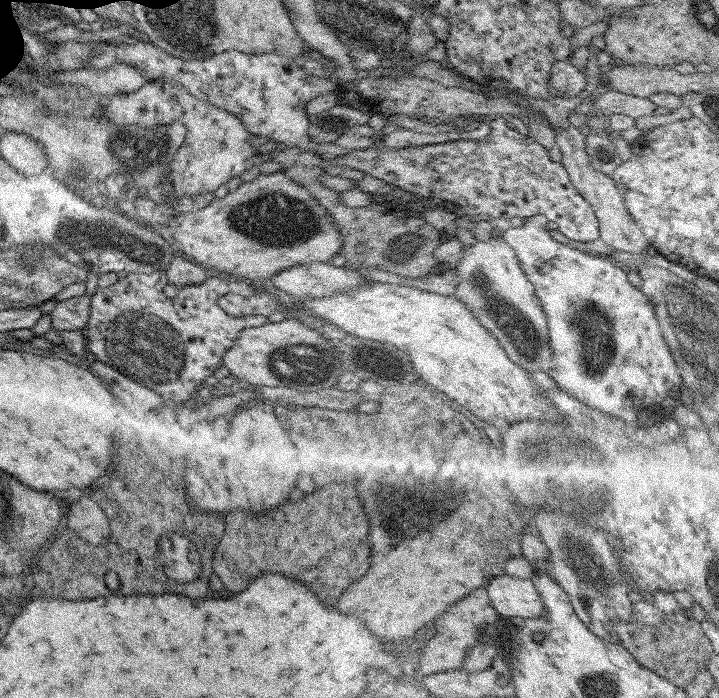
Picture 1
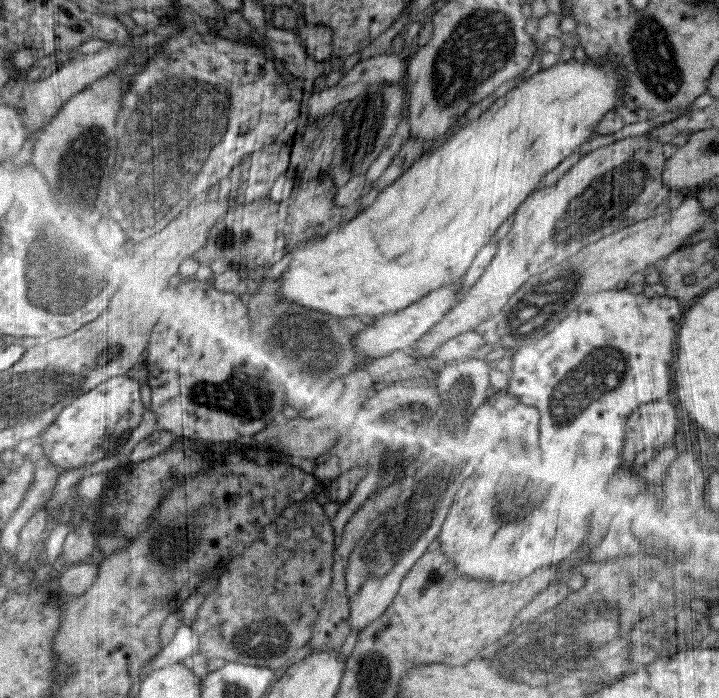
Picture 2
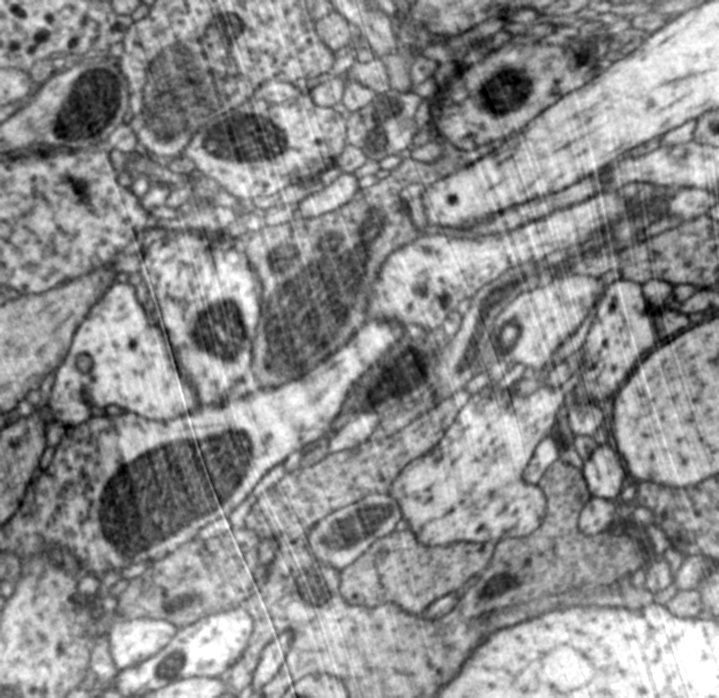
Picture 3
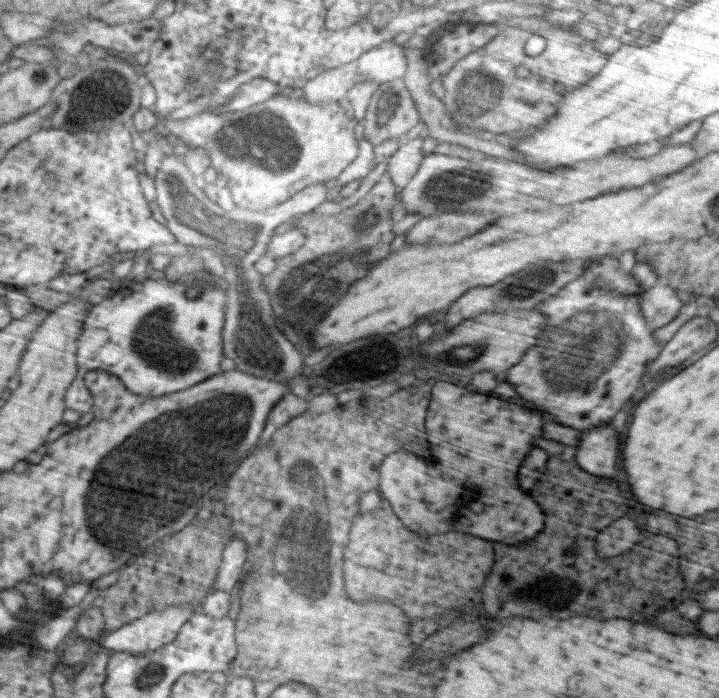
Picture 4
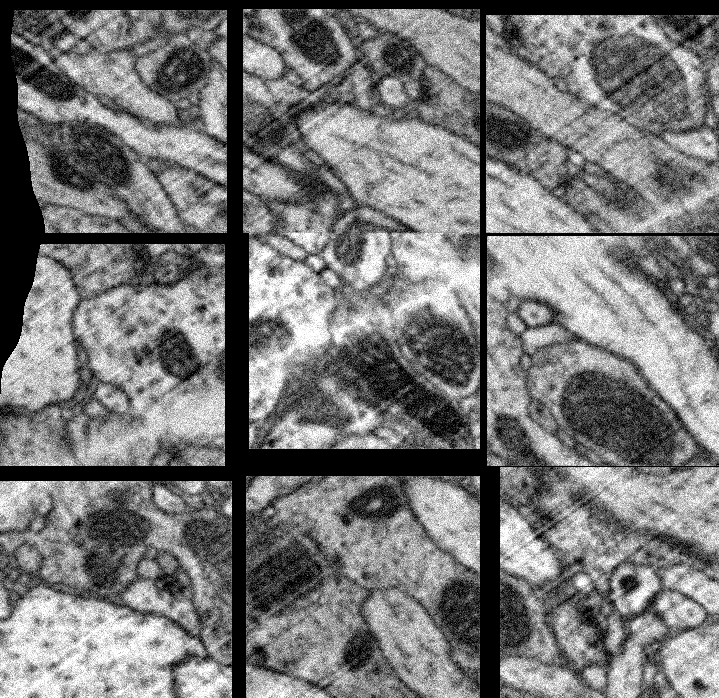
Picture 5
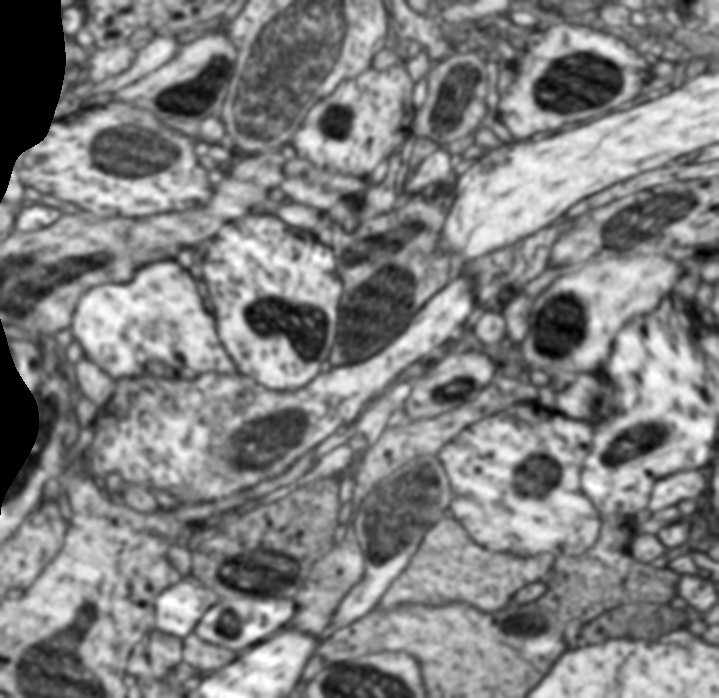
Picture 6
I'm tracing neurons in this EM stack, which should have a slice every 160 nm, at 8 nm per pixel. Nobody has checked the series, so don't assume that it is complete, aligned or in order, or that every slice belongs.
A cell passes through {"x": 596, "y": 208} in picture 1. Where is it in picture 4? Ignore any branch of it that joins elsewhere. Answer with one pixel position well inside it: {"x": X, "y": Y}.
{"x": 49, "y": 367}

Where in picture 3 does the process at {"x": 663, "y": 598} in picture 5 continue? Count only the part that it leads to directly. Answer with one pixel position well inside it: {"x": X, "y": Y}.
{"x": 187, "y": 696}

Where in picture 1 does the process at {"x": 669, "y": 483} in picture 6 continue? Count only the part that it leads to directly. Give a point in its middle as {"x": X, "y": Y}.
{"x": 161, "y": 343}

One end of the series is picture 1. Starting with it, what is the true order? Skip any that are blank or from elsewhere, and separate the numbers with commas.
1, 4, 3, 6, 2, 5

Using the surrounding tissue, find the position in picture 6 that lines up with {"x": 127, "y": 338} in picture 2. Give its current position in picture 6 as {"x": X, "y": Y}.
{"x": 174, "y": 231}

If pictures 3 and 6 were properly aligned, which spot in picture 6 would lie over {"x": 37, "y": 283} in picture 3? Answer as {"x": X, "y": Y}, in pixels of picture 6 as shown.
{"x": 106, "y": 216}

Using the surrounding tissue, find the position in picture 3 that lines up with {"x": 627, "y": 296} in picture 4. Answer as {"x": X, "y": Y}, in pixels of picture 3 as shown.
{"x": 595, "y": 289}

